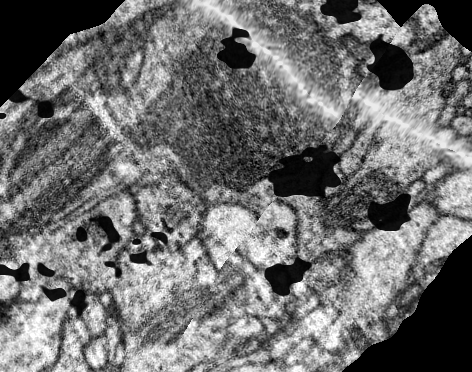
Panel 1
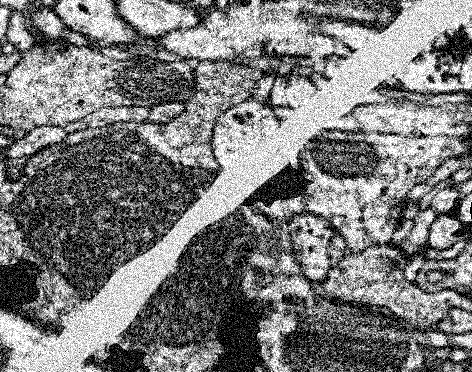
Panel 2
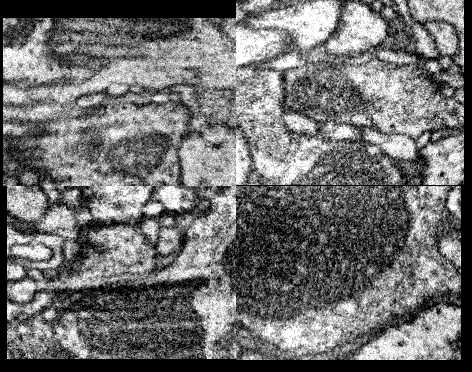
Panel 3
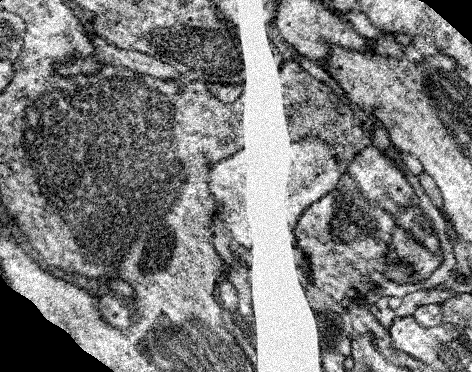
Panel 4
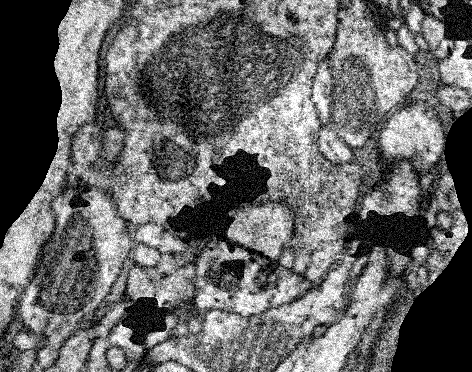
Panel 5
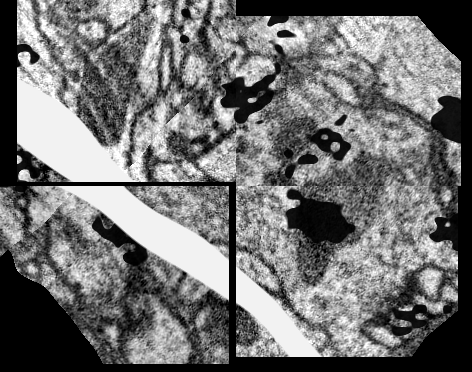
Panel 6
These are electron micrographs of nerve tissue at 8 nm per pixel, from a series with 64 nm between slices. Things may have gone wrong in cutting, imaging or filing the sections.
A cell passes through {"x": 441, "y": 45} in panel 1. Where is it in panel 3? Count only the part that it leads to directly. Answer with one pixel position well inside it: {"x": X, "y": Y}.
{"x": 394, "y": 98}

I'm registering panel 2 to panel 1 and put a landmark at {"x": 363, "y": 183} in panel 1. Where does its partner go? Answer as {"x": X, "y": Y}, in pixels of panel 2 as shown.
{"x": 150, "y": 94}

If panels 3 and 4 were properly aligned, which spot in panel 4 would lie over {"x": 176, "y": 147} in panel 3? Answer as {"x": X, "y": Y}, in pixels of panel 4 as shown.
{"x": 331, "y": 191}

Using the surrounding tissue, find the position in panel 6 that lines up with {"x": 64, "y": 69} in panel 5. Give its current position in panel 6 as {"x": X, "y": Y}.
{"x": 438, "y": 89}

